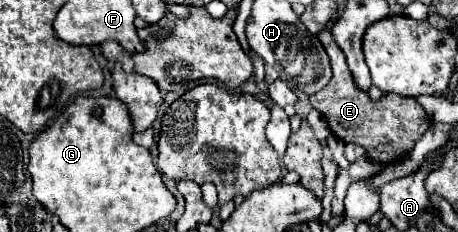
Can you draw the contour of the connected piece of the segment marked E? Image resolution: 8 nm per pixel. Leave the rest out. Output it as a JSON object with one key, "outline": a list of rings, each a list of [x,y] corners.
{"outline":[[[322,30],[318,34],[318,40],[330,56],[332,80],[324,90],[310,96],[310,104],[322,112],[332,134],[344,142],[354,142],[362,146],[368,160],[378,164],[390,164],[392,160],[408,154],[414,148],[416,140],[430,128],[430,120],[424,108],[416,102],[416,98],[404,98],[396,94],[384,94],[380,100],[372,100],[366,92],[356,88],[352,72],[346,64],[346,56],[332,40],[332,34],[328,30]]]}

